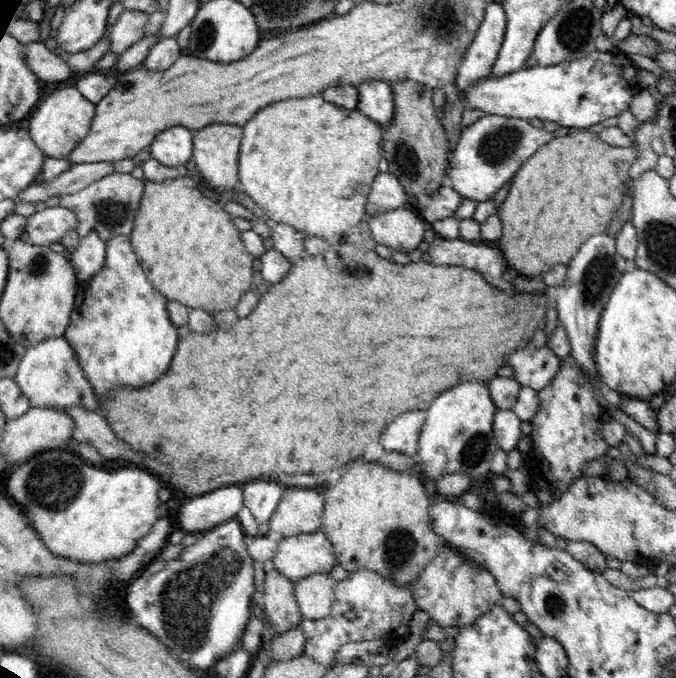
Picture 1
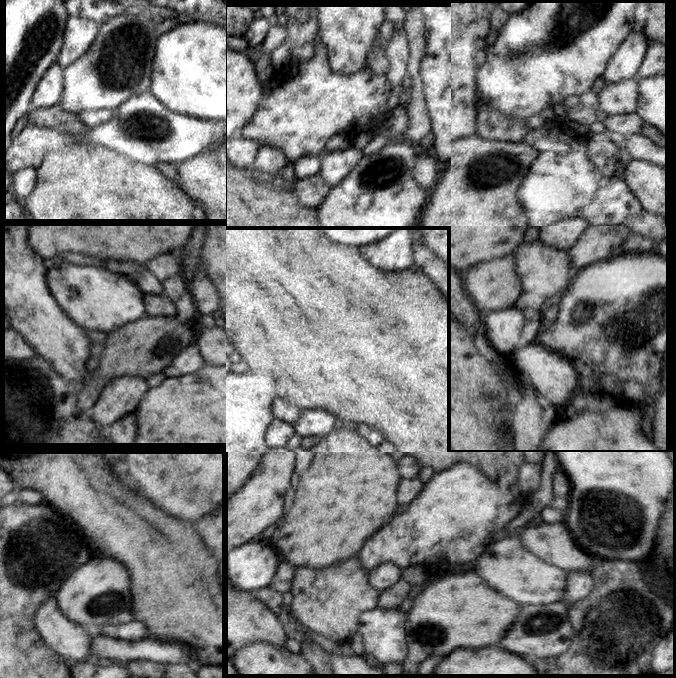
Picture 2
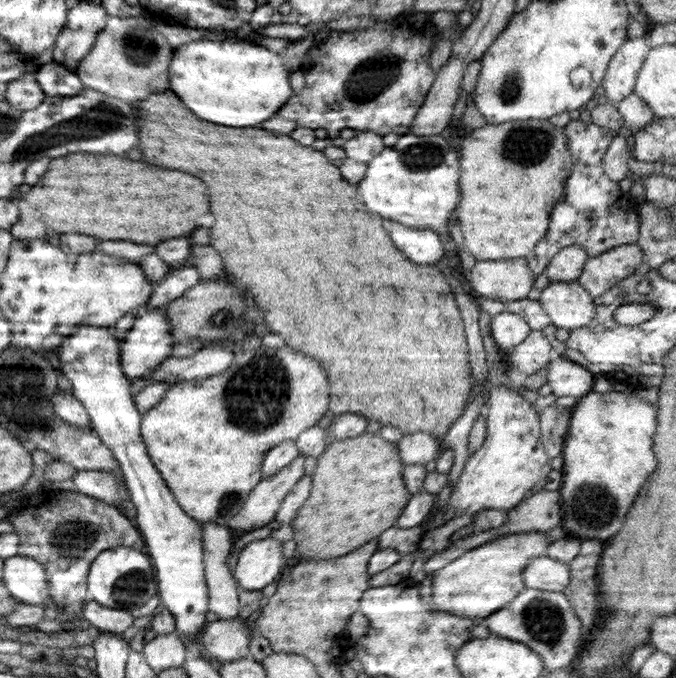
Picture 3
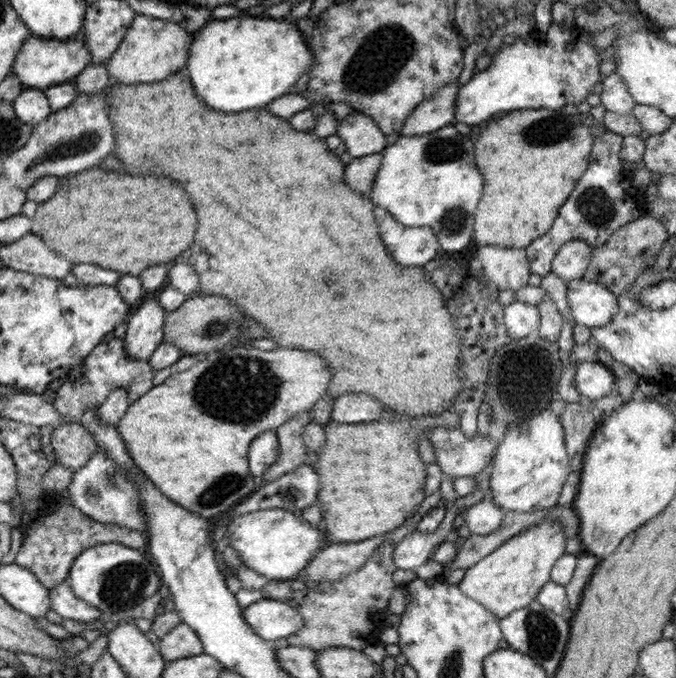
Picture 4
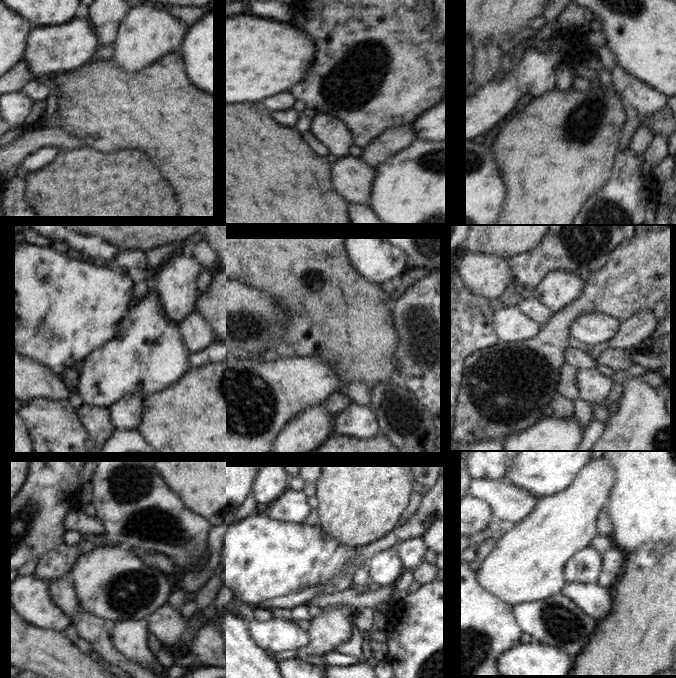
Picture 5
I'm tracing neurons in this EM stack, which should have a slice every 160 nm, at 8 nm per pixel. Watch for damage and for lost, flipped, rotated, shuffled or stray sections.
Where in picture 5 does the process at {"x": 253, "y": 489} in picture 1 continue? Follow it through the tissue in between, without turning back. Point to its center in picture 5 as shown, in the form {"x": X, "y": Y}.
{"x": 512, "y": 325}

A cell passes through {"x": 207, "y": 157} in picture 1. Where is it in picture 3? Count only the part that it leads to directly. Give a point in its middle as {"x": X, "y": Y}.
{"x": 259, "y": 510}

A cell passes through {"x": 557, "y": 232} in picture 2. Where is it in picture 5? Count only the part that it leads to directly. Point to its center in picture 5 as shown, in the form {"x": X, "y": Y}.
{"x": 561, "y": 289}

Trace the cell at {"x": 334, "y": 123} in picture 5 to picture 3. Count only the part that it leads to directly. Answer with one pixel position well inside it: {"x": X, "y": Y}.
{"x": 363, "y": 148}

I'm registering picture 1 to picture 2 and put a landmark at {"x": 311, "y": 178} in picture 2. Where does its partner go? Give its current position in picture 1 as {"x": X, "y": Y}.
{"x": 510, "y": 409}

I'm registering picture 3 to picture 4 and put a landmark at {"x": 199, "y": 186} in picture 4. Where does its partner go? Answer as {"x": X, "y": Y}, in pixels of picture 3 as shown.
{"x": 208, "y": 175}

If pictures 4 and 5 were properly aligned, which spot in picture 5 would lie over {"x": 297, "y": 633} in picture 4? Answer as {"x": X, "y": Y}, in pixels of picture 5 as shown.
{"x": 284, "y": 652}

